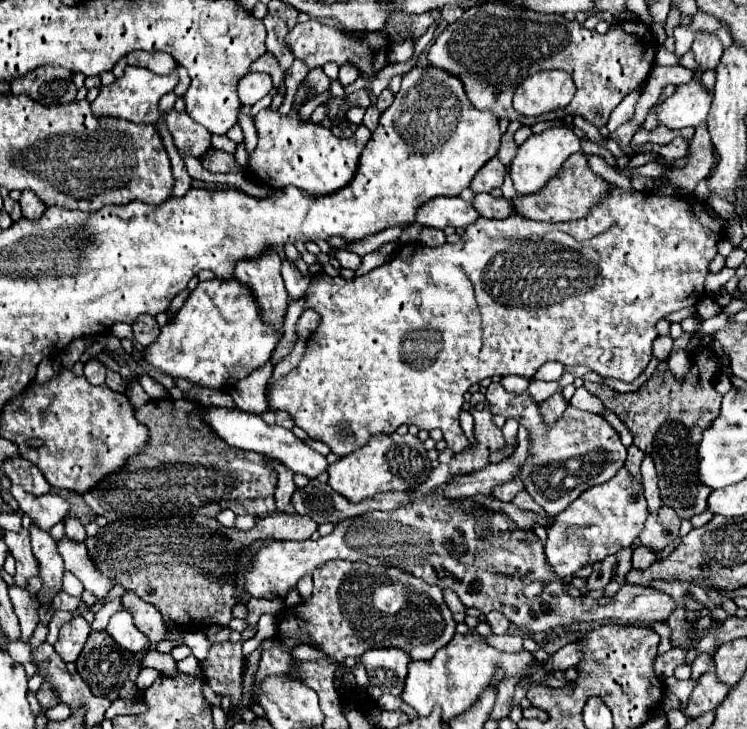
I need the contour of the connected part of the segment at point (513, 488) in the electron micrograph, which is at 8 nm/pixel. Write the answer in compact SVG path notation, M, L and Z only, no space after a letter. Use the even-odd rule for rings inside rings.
M513 478L513 480L509 480L509 482L501 484L501 486L495 486L491 494L493 494L495 498L499 498L499 500L511 502L511 500L515 498L515 494L517 494L521 488L523 488L523 482L521 482L519 478Z

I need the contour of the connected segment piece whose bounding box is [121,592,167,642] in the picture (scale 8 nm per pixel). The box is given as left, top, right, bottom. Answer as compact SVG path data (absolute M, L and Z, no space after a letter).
M127 592L123 598L123 604L127 610L131 610L135 626L143 630L143 634L149 638L149 642L161 642L165 638L165 622L161 612L151 606L149 602L143 602L135 592Z

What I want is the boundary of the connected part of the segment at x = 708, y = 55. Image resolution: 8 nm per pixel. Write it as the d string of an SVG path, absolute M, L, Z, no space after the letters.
M697 32L693 42L693 54L699 62L699 70L705 72L709 68L717 68L719 58L723 54L723 46L715 34L709 32Z

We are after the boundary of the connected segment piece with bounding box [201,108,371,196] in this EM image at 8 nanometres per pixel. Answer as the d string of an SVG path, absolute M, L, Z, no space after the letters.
M263 108L255 118L255 128L259 136L259 144L253 152L253 156L247 160L243 168L235 164L235 156L221 152L221 150L209 150L201 164L209 172L247 172L259 178L261 184L279 190L287 186L297 186L301 192L307 192L307 196L327 196L337 192L337 188L345 188L353 176L355 168L359 166L359 156L371 138L371 132L367 126L359 126L351 138L335 138L329 128L315 126L313 122L301 122L297 116L297 110L291 110L289 116L279 116L279 112L273 112L269 108Z

